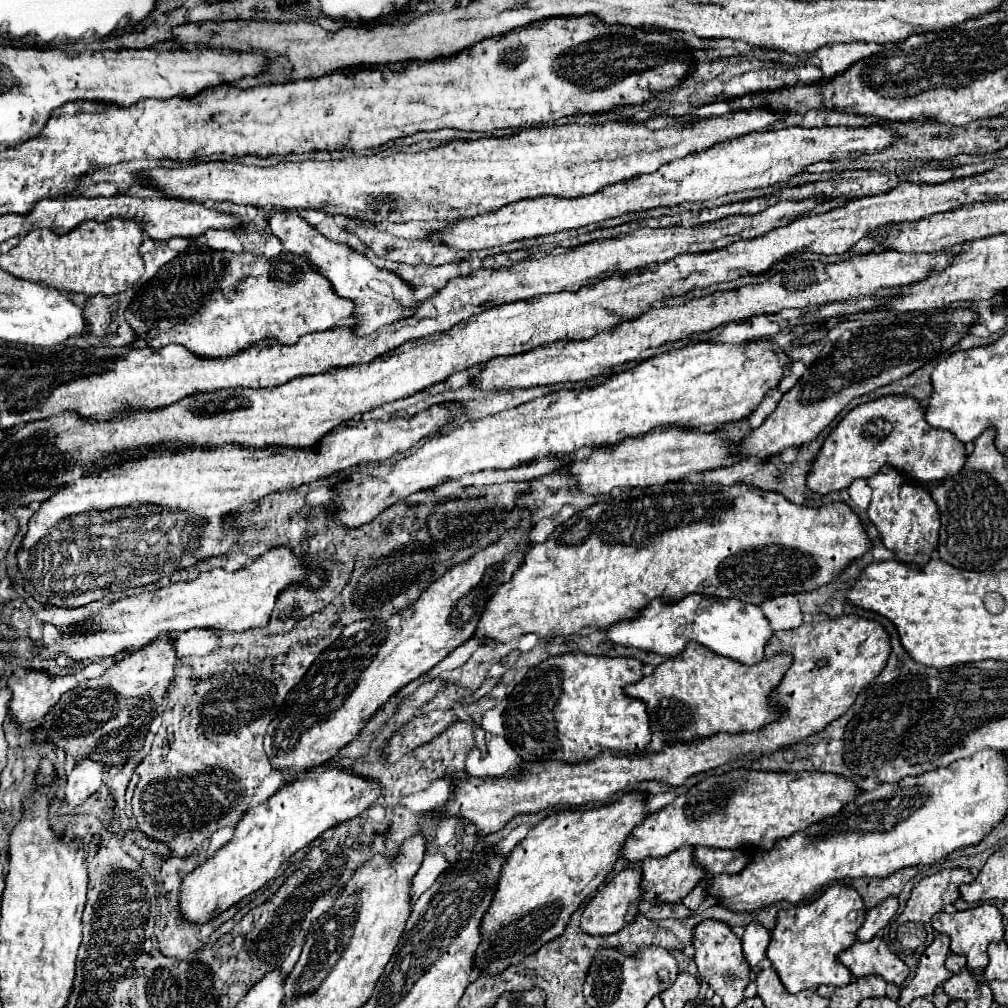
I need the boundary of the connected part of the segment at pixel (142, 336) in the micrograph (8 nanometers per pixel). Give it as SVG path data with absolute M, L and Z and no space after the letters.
M188 247L168 261L148 283L144 283L130 307L126 309L128 325L134 327L140 341L150 347L164 347L170 343L180 343L192 353L204 357L224 357L240 353L252 343L274 337L284 345L296 343L302 335L314 331L326 331L338 321L354 315L354 303L342 299L332 289L330 281L322 277L304 257L294 253L280 253L276 257L264 257L256 253L230 253L216 251L210 247Z

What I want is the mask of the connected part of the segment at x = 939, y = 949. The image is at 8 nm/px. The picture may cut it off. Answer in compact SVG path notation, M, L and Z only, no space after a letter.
M936 935L936 939L928 945L928 949L922 953L918 961L916 975L910 979L906 987L902 987L902 993L898 997L900 1007L906 1007L916 997L932 995L934 989L950 977L950 971L946 971L944 967L948 945L950 939L946 935Z

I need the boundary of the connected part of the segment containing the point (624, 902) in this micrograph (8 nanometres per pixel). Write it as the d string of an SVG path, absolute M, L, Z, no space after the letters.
M640 867L620 871L610 883L606 883L596 897L586 905L580 921L580 929L590 935L606 935L620 931L626 923L630 923L636 915L636 907L640 903Z

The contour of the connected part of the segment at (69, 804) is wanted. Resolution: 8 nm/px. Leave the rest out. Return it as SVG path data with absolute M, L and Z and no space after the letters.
M82 755L80 761L72 767L66 779L66 803L60 809L60 815L74 813L80 803L84 803L92 793L102 785L104 767L100 761L94 761L90 755Z

